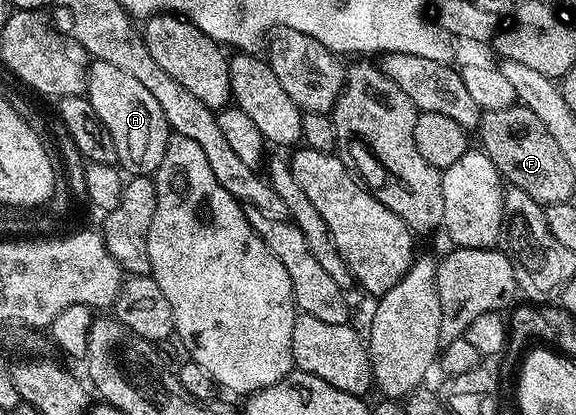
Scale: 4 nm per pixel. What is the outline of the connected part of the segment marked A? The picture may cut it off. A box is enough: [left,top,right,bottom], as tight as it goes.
[85,61,173,177]

